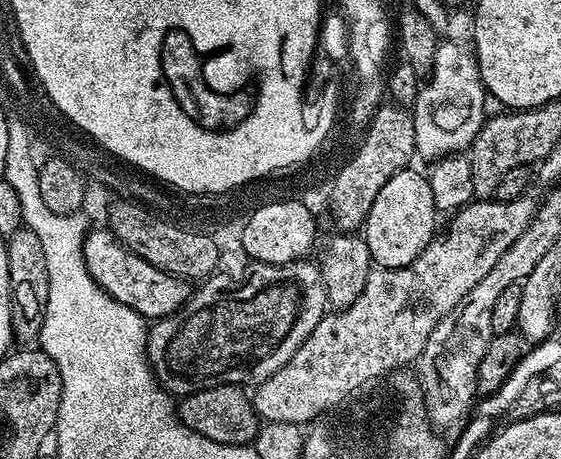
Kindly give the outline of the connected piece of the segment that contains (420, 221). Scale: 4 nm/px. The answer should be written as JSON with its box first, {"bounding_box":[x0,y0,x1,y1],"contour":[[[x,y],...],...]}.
{"bounding_box":[362,167,438,269],"contour":[[[409,167],[398,171],[390,183],[378,191],[378,199],[374,199],[374,207],[370,207],[370,215],[362,226],[362,236],[369,245],[373,262],[381,269],[412,266],[414,259],[418,259],[432,238],[437,236],[438,210],[434,203],[434,191],[430,191],[427,176],[414,170]]]}

